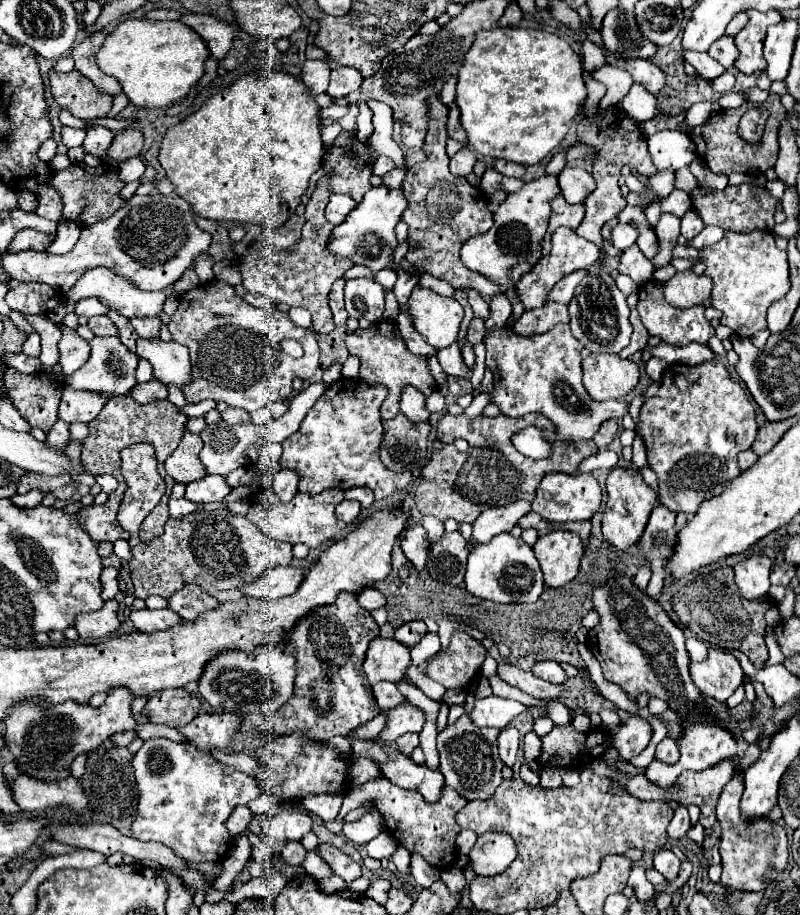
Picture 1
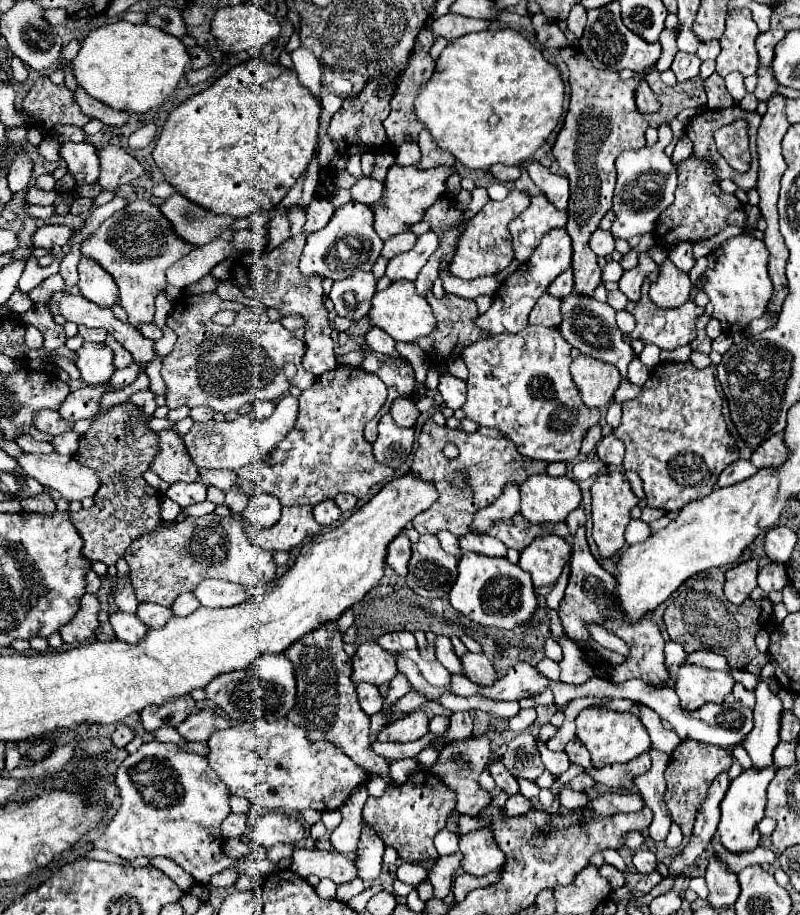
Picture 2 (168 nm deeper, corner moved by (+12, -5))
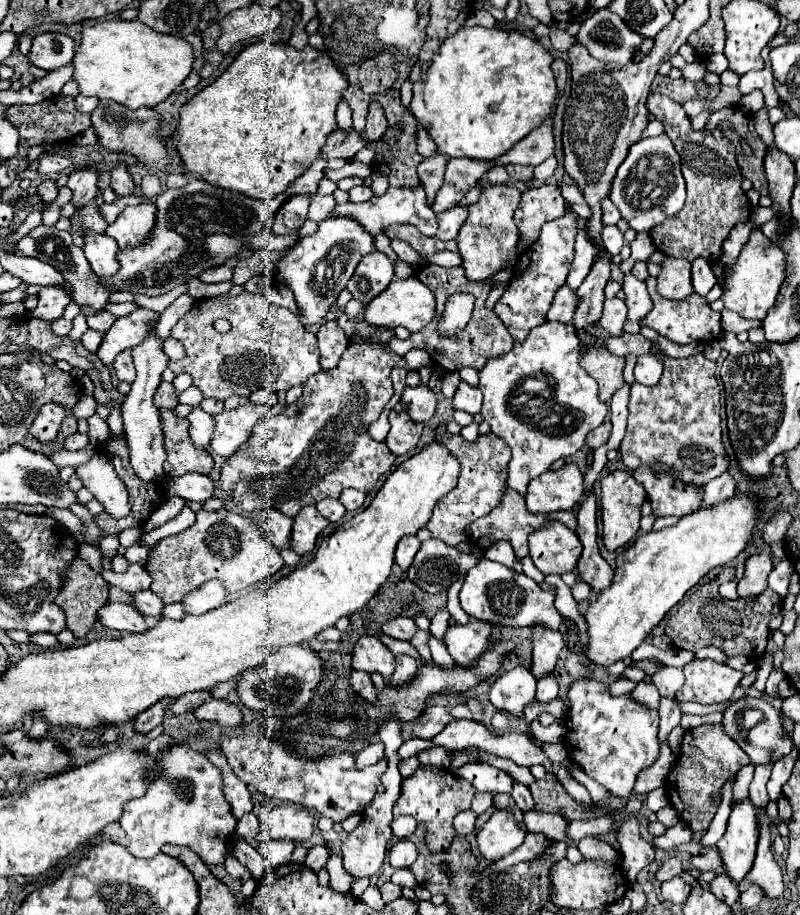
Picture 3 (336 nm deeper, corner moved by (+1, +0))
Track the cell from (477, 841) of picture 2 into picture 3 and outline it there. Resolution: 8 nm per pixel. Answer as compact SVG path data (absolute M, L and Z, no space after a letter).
M497 810L477 832L477 844L485 860L497 862L523 844L527 832L507 810Z

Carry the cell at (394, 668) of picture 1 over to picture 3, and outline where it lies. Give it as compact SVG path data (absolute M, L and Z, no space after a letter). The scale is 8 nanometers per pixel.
M361 636L353 650L353 668L379 672L387 680L395 670L395 656L377 636Z

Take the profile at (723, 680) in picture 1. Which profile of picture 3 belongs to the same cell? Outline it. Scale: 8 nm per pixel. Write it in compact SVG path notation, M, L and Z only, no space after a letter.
M693 660L683 668L683 672L687 682L677 694L677 700L693 700L699 704L719 704L731 700L743 678L743 672L713 660Z

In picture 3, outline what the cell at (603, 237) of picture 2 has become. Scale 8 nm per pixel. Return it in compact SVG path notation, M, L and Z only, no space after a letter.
M605 226L603 230L603 246L611 256L617 256L621 246L623 246L623 232L617 226Z

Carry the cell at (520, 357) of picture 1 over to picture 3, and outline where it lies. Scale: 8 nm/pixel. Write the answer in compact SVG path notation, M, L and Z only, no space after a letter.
M543 322L541 326L533 328L527 340L513 344L513 350L495 356L489 360L483 370L479 372L479 390L483 392L483 408L481 416L489 422L491 432L505 440L511 446L513 458L509 462L509 488L527 494L527 486L531 478L547 472L549 466L559 460L573 456L577 450L583 448L585 436L603 424L607 414L607 404L597 398L597 384L595 380L579 366L581 358L581 340L575 332L573 324L561 322Z

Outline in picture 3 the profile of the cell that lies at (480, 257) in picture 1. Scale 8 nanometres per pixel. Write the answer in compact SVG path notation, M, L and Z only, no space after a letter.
M495 184L495 186L485 186L479 202L469 206L469 218L459 230L457 236L457 246L459 254L463 258L463 268L465 276L473 282L481 282L501 268L509 268L517 260L517 242L519 242L519 232L513 222L513 212L519 206L521 200L521 190L515 186L507 184Z

